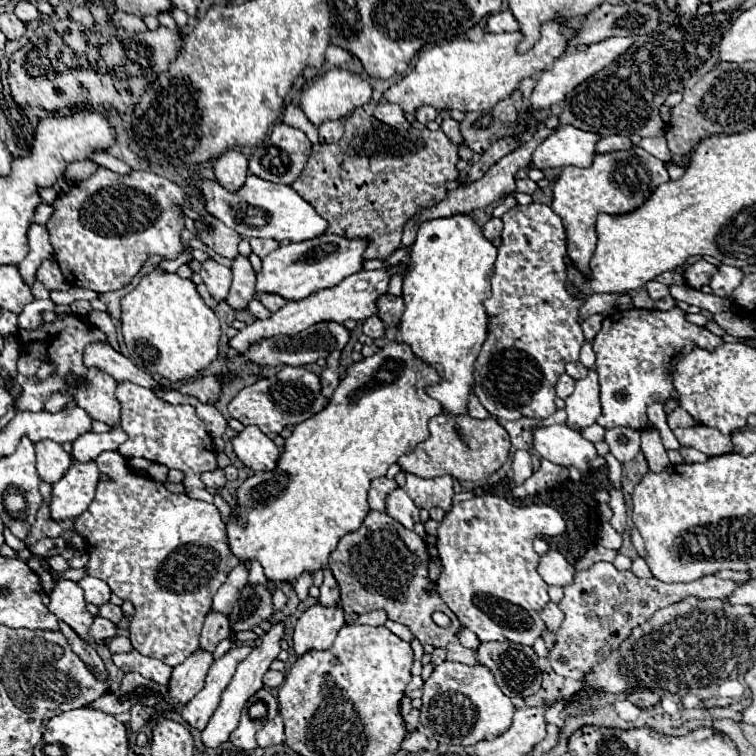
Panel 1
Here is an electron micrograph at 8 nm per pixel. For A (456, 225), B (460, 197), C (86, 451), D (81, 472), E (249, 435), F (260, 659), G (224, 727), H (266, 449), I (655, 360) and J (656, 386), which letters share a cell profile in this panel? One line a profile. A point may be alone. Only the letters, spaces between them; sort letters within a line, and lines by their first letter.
A
B
C
D
E H
F G
I J

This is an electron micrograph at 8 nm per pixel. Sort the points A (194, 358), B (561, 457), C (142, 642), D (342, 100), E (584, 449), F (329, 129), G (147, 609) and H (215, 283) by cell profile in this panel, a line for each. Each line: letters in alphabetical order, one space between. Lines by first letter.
A
B E
C G
D
F
H

